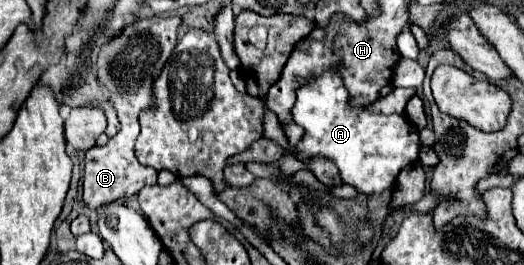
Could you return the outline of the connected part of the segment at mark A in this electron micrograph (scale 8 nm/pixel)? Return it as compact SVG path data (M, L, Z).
M325 71L301 85L291 115L305 129L301 141L295 145L295 157L299 161L309 161L315 155L331 159L339 169L341 180L365 195L391 189L399 171L413 165L421 149L417 127L405 115L377 115L367 111L367 105L351 105L341 73L335 71Z

